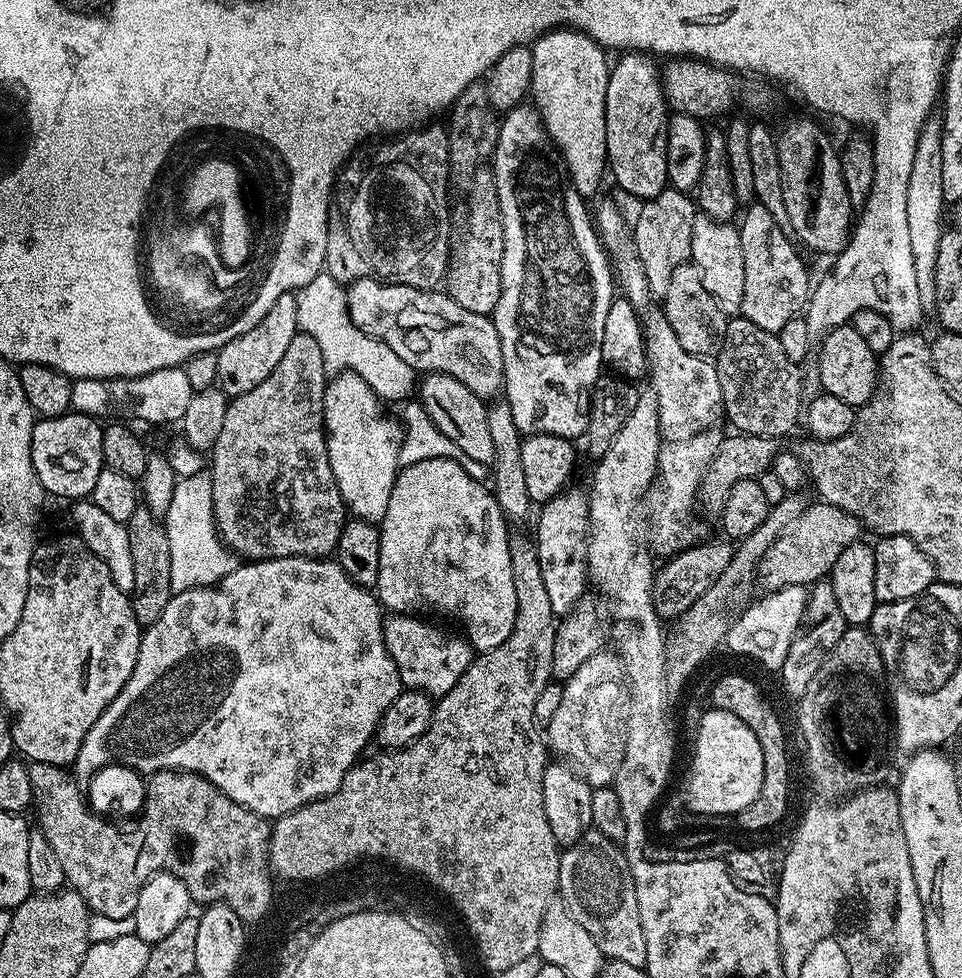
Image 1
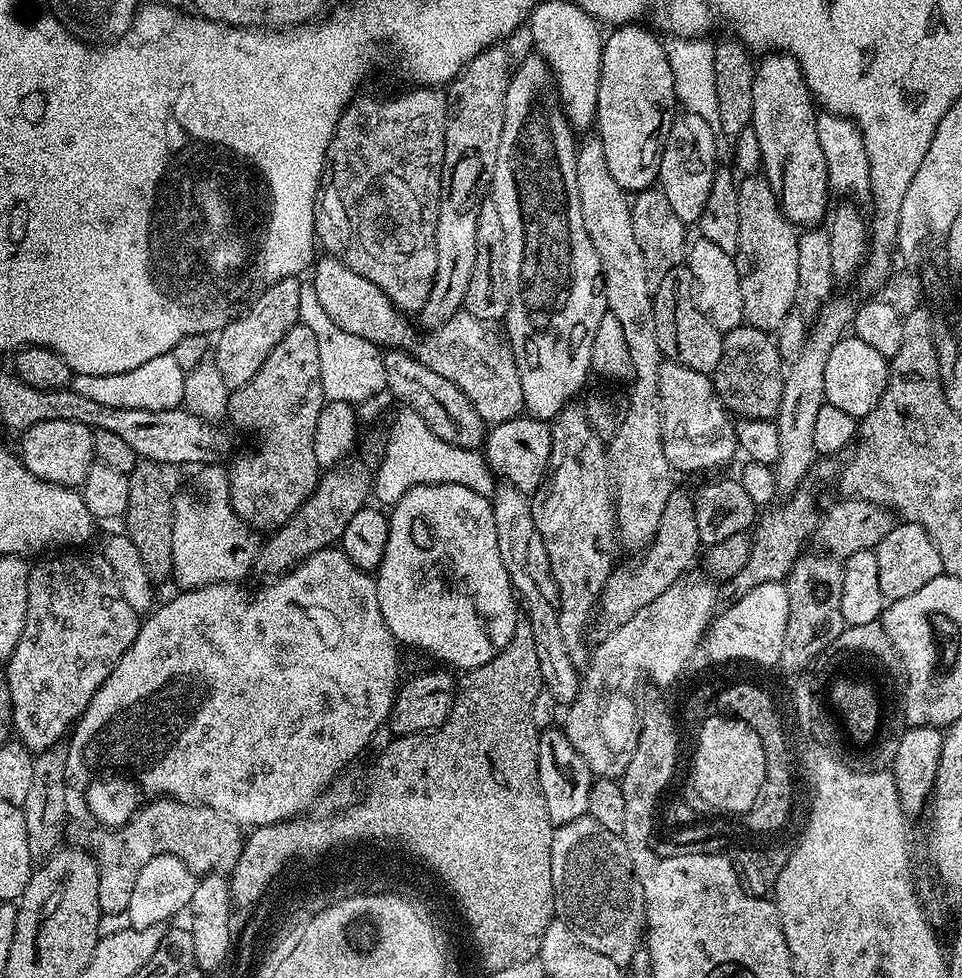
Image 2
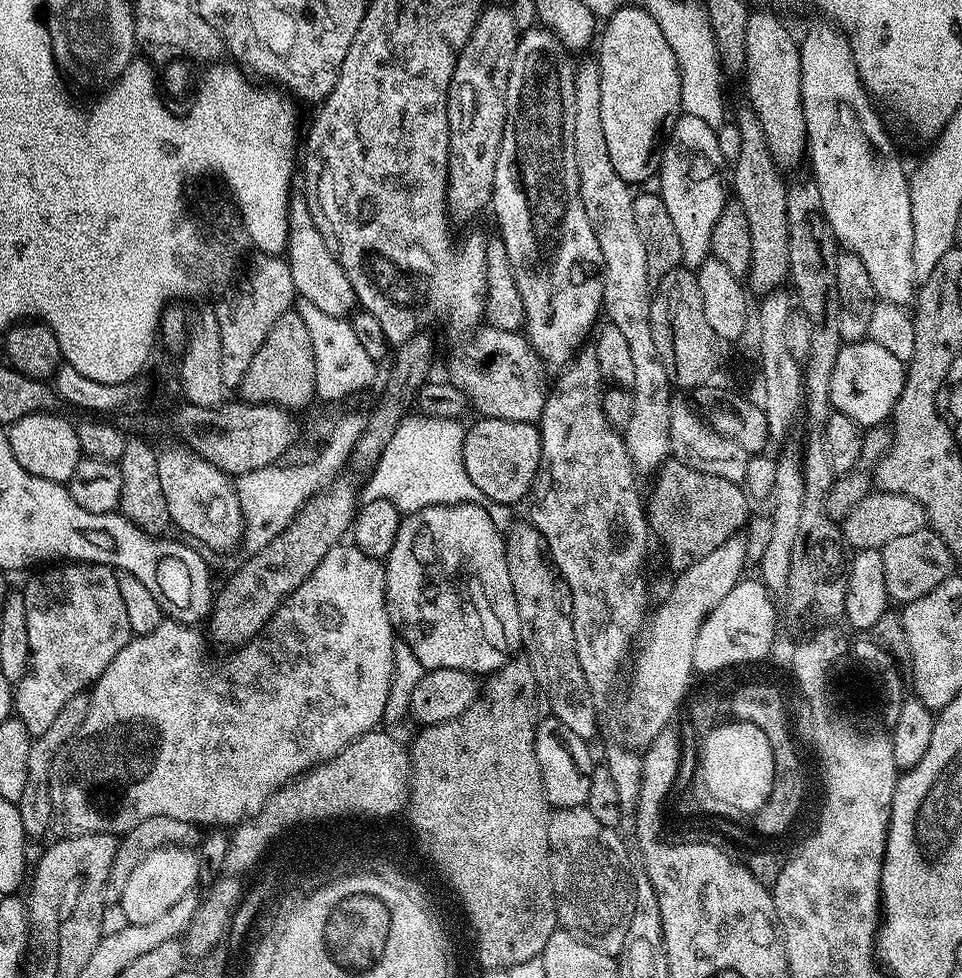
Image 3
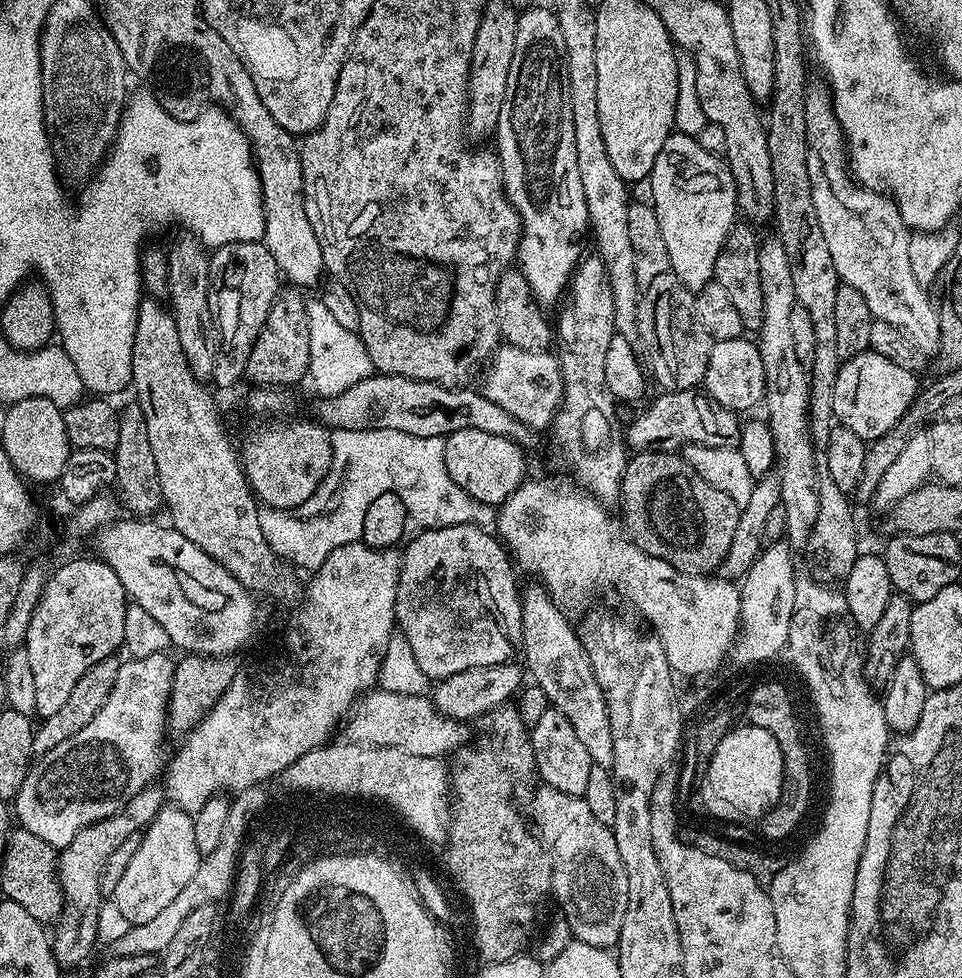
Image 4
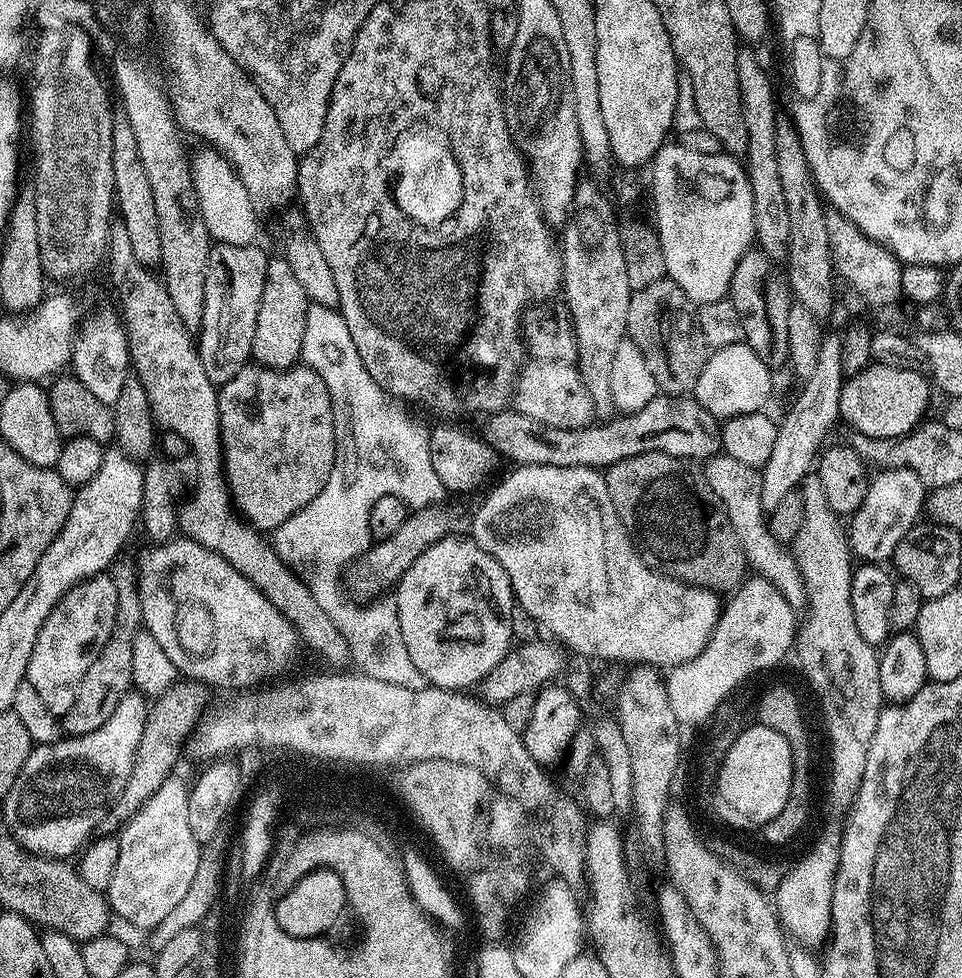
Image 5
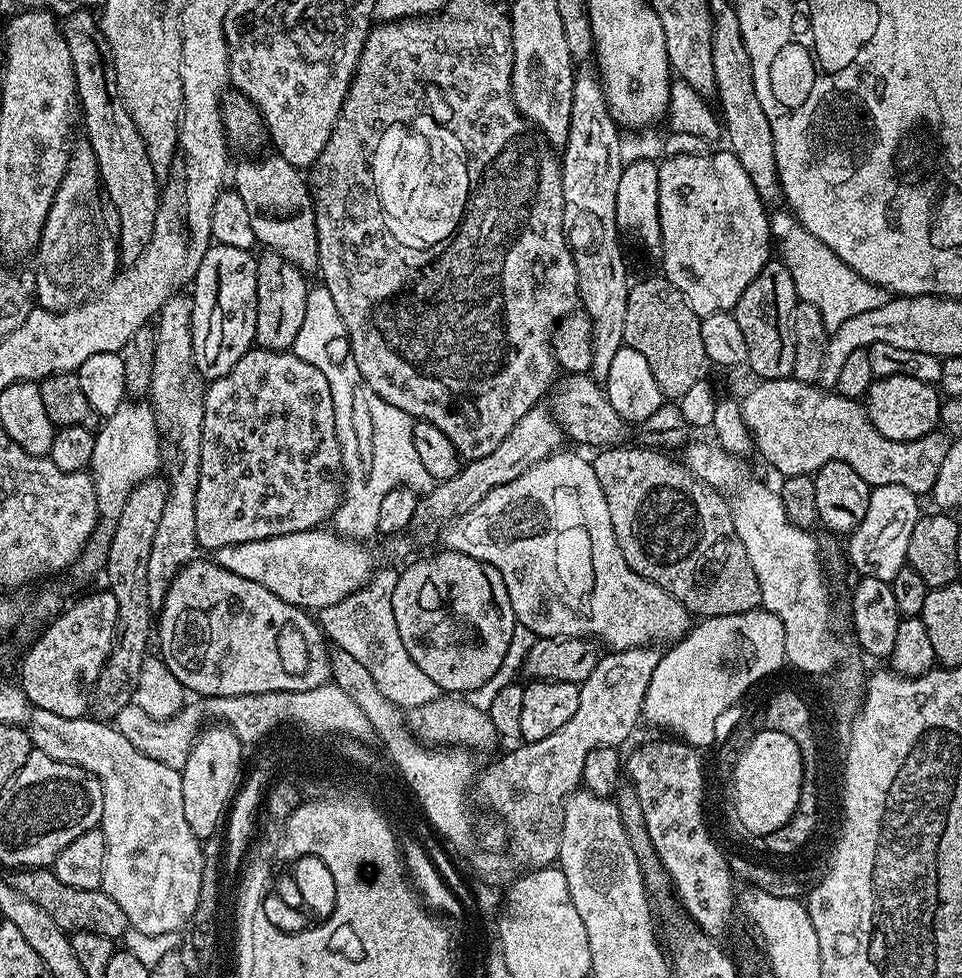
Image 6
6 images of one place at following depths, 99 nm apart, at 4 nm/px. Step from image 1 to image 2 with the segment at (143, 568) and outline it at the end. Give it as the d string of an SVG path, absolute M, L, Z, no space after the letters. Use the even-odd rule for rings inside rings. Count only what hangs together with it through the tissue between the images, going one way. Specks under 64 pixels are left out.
M137 461L128 475L129 501L122 517L124 534L128 536L145 563L146 572L154 582L160 582L172 574L172 526L174 516L173 497L169 493L161 474L161 467L148 461Z

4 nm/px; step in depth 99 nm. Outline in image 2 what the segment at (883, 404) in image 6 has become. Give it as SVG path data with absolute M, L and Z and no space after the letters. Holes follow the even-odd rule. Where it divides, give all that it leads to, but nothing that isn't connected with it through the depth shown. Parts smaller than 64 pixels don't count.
M855 334L845 335L836 341L830 354L824 358L822 383L824 385L824 399L830 406L838 406L845 414L862 418L878 406L878 398L888 385L889 361L874 346L866 346Z

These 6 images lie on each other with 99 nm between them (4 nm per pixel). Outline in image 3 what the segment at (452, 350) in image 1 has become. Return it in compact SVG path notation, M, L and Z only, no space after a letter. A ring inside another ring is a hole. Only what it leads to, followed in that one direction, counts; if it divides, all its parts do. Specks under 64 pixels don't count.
M296 191L291 193L288 202L286 259L290 266L290 278L294 278L296 295L300 300L314 302L318 310L323 310L331 316L347 317L357 307L354 286L350 286L350 278L346 278L339 260L336 259L335 251L330 247L325 233L321 231L317 221L310 214L308 196ZM481 326L457 344L448 360L447 379L462 390L481 417L527 424L539 421L549 389L546 384L544 388L545 365L528 345L527 335Z

